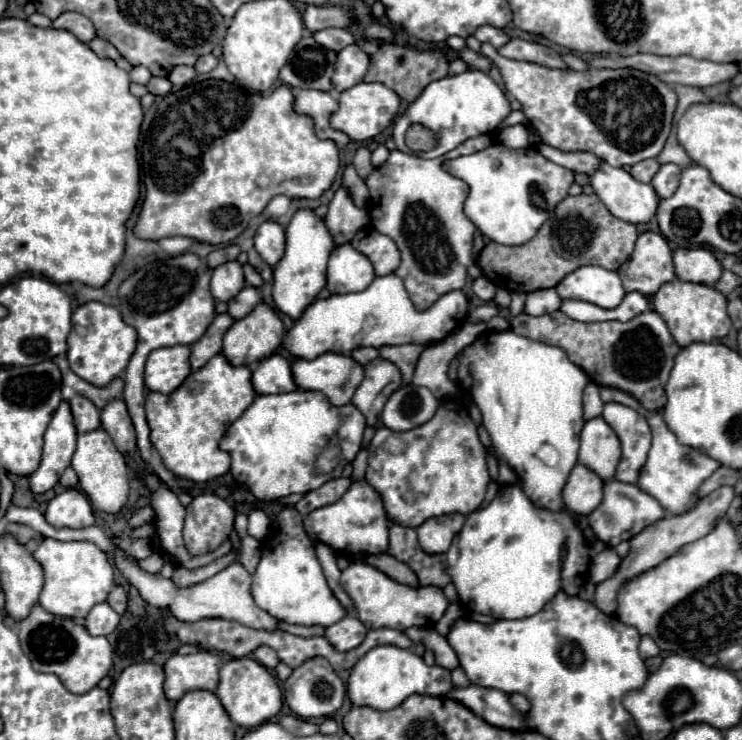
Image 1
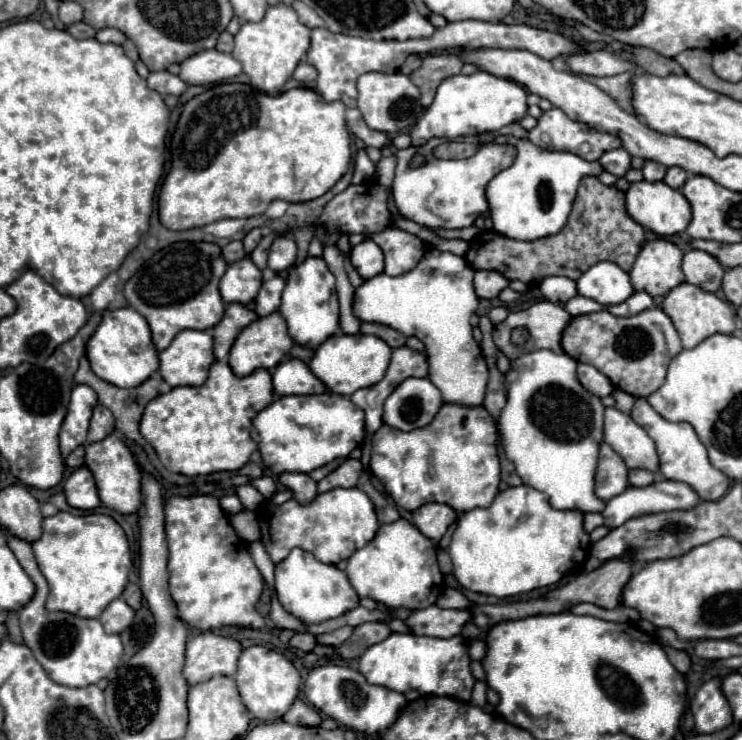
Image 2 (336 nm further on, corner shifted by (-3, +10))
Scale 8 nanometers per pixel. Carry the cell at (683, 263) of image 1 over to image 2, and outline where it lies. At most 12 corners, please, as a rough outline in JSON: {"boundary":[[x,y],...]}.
{"boundary":[[692,249],[684,255],[688,283],[712,293],[724,269],[712,255]]}

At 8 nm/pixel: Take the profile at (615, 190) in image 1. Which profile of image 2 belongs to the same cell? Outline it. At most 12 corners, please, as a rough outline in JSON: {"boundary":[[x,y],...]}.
{"boundary":[[664,181],[632,183],[626,209],[662,237],[686,231],[688,199]]}

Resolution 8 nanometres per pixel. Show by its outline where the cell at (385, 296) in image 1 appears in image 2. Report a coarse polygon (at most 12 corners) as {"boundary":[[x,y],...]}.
{"boundary":[[430,249],[354,297],[360,321],[428,349],[442,401],[482,405],[488,367],[470,325],[464,257]]}

